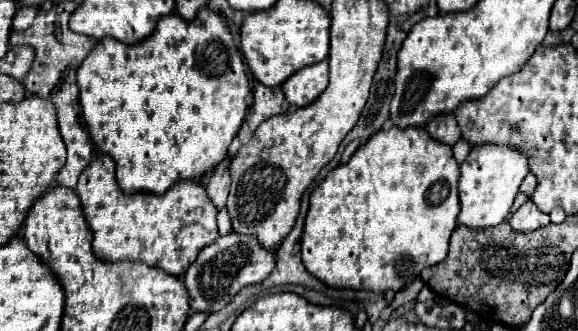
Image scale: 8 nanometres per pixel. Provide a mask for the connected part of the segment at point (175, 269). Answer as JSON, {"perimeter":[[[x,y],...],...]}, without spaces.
{"perimeter":[[[96,155],[82,171],[76,193],[82,201],[84,217],[94,233],[92,251],[104,261],[144,261],[150,267],[164,269],[172,275],[184,275],[196,261],[202,247],[218,239],[218,209],[210,203],[206,189],[192,181],[178,181],[166,195],[122,193],[116,181],[116,163],[110,155]]]}

